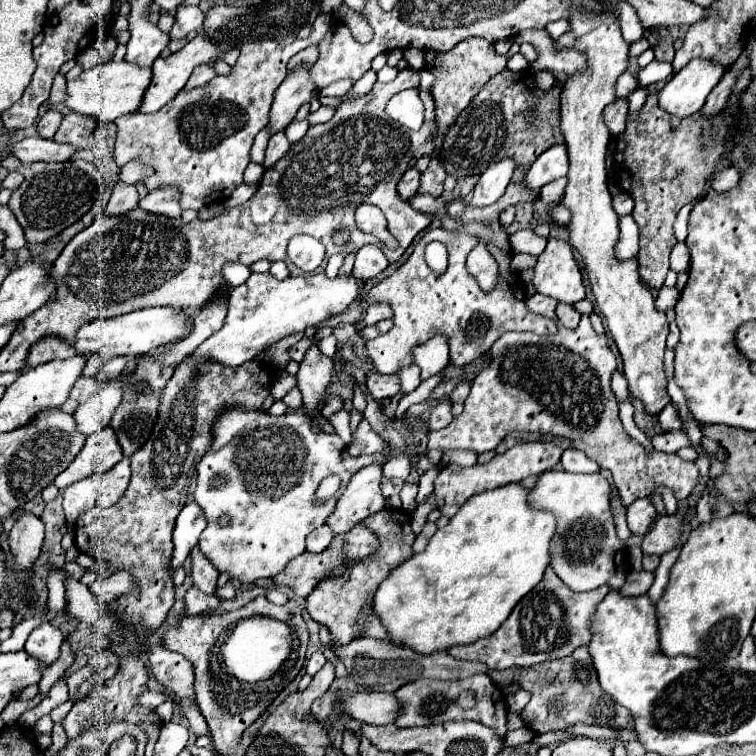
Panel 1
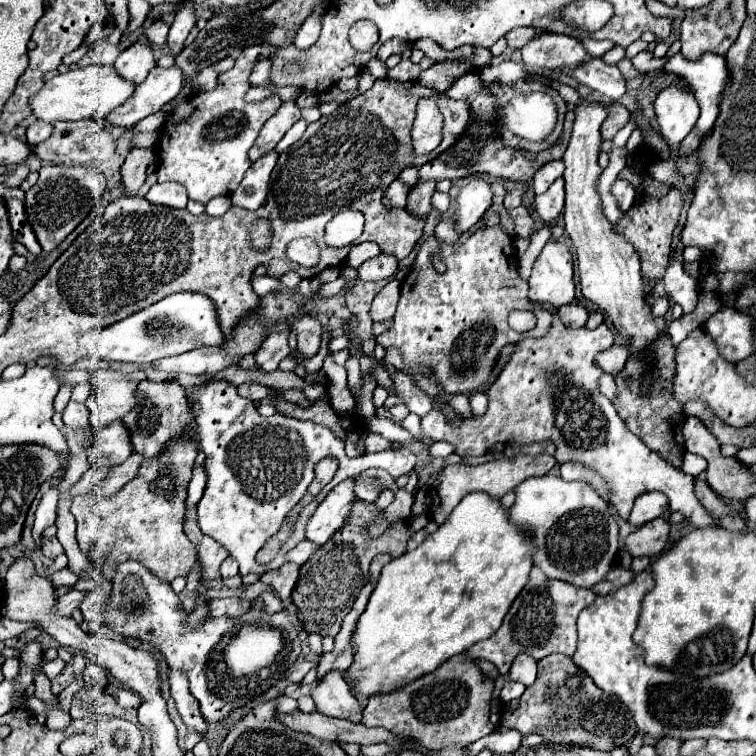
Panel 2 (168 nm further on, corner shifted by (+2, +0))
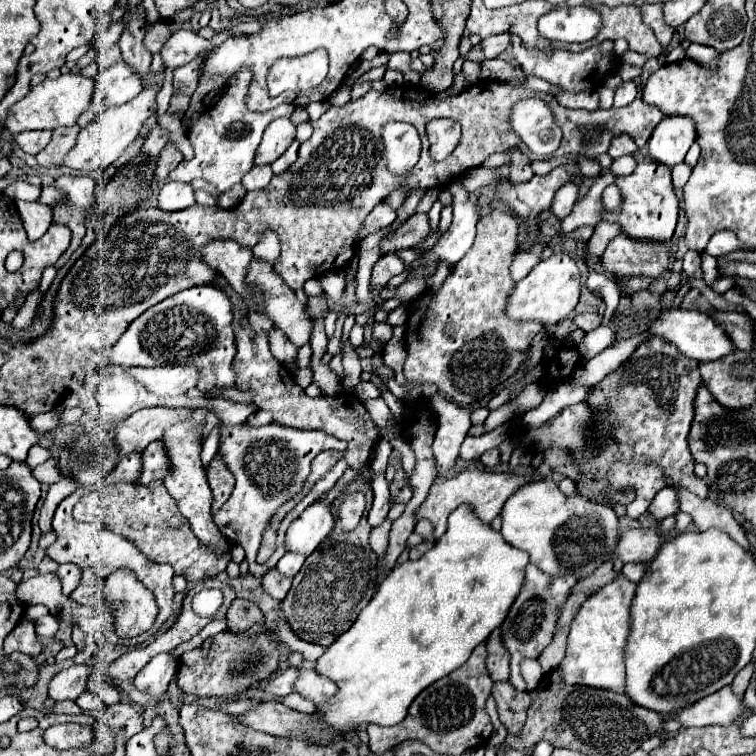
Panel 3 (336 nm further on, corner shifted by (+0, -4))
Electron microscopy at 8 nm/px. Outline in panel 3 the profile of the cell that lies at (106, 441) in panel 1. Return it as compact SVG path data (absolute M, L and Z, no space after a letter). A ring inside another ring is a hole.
M150 407L132 413L128 419L112 427L120 455L144 451L148 443L160 439L162 429L174 425L174 421L186 419L188 413L190 413L188 409L164 409L164 407Z

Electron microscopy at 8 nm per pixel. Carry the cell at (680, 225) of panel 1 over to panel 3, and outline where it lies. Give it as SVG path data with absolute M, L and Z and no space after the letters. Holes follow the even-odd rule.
M672 309L672 311L660 313L658 319L648 323L648 329L650 329L650 335L660 335L662 339L672 341L680 349L680 353L684 353L686 357L696 359L700 363L702 361L716 361L716 359L722 359L722 357L736 351L736 345L728 337L726 329L710 313L704 313L700 309L688 309L688 311Z

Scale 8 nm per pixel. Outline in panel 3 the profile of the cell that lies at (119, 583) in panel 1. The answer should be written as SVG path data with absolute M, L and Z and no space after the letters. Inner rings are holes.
M48 613L48 615L44 615L44 617L40 617L40 619L36 621L36 635L38 635L38 637L48 637L48 639L52 639L52 637L56 635L58 627L60 627L58 617L54 617L52 613Z

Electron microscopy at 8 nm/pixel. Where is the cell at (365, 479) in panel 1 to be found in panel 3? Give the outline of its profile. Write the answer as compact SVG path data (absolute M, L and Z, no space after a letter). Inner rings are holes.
M314 503L310 505L288 529L286 549L302 555L310 555L332 531L334 513L332 503Z

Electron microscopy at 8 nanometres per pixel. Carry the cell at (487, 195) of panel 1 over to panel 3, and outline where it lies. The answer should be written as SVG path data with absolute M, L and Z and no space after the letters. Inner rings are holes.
M452 187L452 195L454 195L452 225L436 241L434 249L424 255L422 265L430 265L438 259L444 259L450 265L456 265L456 261L460 261L466 255L466 251L472 247L472 241L476 237L476 225L480 219L478 207L472 199L466 199L466 191L462 187Z

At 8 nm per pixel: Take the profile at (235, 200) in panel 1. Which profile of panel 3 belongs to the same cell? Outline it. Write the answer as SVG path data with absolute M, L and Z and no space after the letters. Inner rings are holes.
M256 165L254 169L250 169L250 173L242 179L242 185L246 191L258 191L258 189L266 189L270 179L272 179L272 169L270 165Z

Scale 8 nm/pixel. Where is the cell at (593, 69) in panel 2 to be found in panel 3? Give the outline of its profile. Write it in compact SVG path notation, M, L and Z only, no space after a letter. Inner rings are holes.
M632 81L622 83L614 95L614 107L626 107L636 99L636 85Z

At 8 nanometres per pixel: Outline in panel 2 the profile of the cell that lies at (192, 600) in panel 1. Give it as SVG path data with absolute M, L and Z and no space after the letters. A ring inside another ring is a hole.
M226 597L226 599L212 599L208 603L208 607L210 607L212 617L232 617L232 619L236 619L252 607L252 601L244 601L244 599L238 599L238 597Z

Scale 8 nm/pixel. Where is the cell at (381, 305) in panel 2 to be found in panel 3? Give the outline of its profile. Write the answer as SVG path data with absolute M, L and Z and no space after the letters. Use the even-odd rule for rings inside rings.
M374 323L374 327L372 327L372 335L376 337L376 339L380 339L380 341L388 341L390 337L392 337L392 327L388 325L388 323Z

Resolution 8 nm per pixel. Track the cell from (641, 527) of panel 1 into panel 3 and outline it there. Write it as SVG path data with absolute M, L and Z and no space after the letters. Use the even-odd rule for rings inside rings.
M666 487L666 489L658 491L656 497L652 499L650 507L648 507L648 513L656 521L662 521L662 519L674 515L676 511L678 511L678 497L676 497L676 491L672 487Z

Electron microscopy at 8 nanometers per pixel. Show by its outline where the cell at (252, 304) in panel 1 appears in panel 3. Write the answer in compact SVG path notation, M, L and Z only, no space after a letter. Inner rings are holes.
M168 365L168 367L134 367L130 375L136 377L146 389L152 393L166 395L182 395L186 389L196 387L198 367L194 365Z

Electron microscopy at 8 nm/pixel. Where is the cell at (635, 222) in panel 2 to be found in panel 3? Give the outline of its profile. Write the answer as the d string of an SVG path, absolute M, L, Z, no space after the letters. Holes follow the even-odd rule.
M618 233L606 247L600 263L606 273L622 277L664 277L670 263L670 245L666 241L646 241Z

